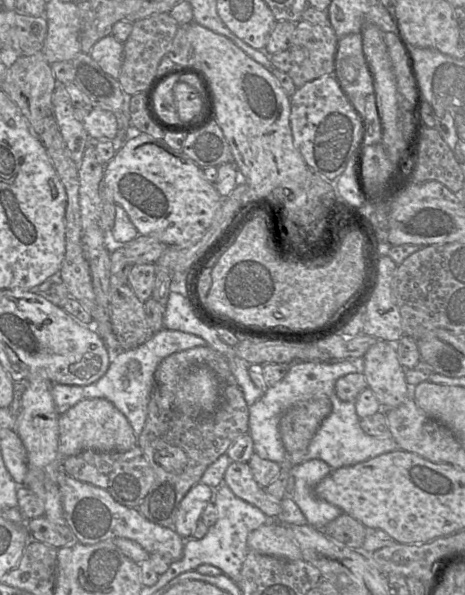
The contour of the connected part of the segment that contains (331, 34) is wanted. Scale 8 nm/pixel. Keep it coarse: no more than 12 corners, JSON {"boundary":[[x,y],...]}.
{"boundary":[[296,23],[288,75],[296,88],[334,75],[331,26]]}

